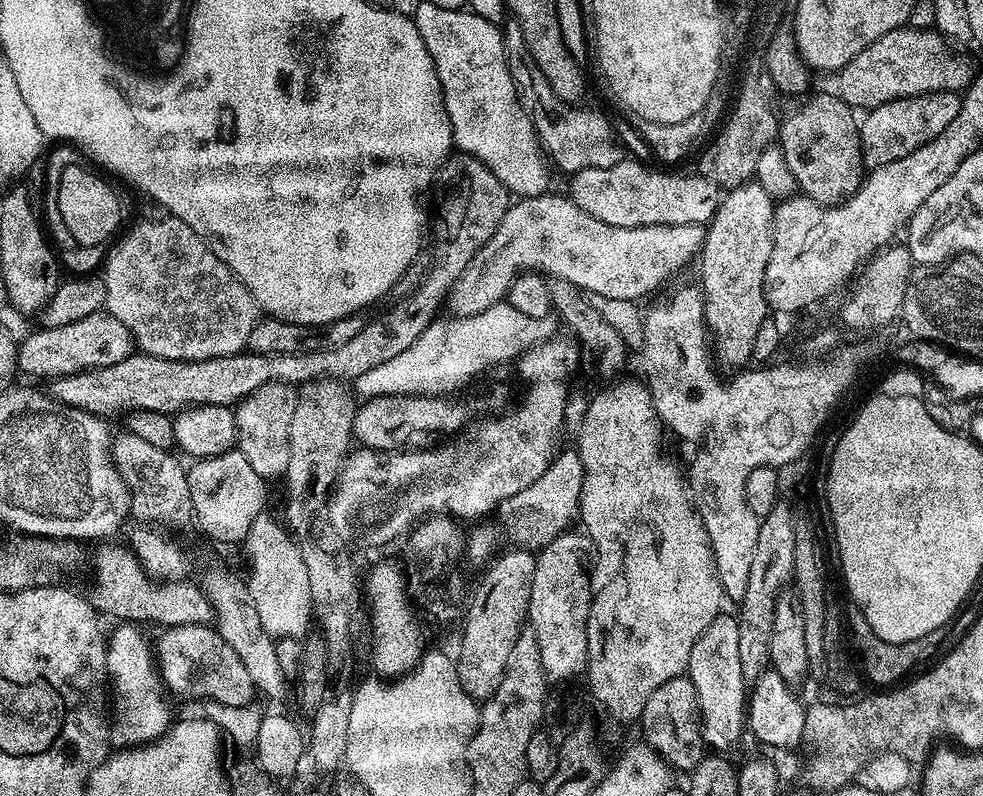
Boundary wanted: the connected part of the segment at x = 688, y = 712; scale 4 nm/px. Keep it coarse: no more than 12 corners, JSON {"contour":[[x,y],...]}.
{"contour":[[687,675],[662,682],[642,710],[643,743],[684,774],[706,755]]}

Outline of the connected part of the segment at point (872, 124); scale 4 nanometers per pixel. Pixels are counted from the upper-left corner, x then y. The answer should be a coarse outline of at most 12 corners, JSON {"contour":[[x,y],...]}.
{"contour":[[954,92],[898,98],[859,121],[869,169],[926,146],[960,109]]}

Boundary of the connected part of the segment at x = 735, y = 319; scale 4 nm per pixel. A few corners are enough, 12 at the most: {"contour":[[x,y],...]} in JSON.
{"contour":[[772,196],[721,199],[698,253],[707,327],[751,361],[770,318]]}

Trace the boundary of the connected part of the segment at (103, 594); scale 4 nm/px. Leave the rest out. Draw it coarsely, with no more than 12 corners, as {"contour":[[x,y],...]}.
{"contour":[[131,547],[100,558],[94,603],[120,622],[216,619],[203,587],[163,586]]}

